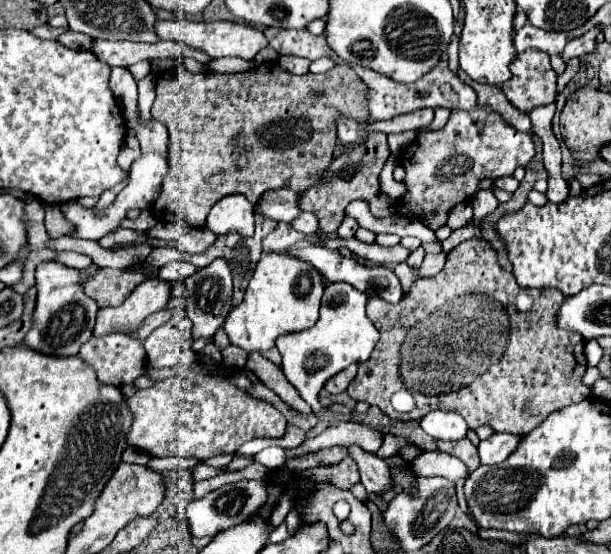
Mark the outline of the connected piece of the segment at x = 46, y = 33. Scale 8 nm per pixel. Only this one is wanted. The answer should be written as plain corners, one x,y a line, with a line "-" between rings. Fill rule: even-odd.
48,23
46,25
42,25
42,27
36,27
32,33
36,35
36,37
42,37
42,39
58,39
58,35
62,33
64,29
54,29
54,27
50,27

